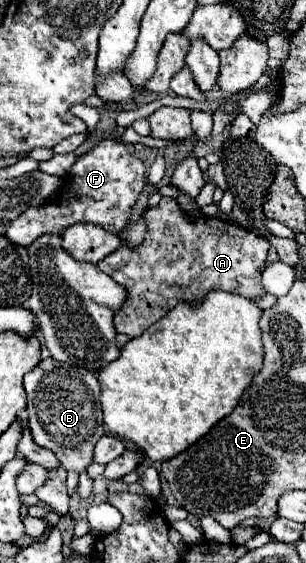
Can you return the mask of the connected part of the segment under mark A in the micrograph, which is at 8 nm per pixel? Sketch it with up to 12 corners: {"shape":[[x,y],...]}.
{"shape":[[174,197],[98,263],[138,337],[212,289],[264,295],[268,239]]}

